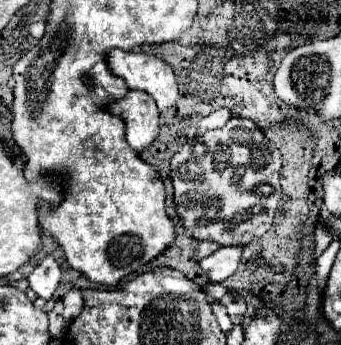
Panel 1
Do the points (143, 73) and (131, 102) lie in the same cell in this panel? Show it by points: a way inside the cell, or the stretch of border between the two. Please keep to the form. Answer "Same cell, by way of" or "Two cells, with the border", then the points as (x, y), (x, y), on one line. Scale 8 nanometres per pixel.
Two cells, with the border (129, 90), (144, 91), (144, 93), (152, 96), (160, 113)

